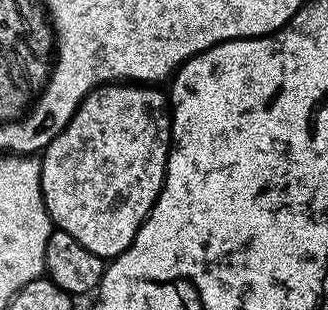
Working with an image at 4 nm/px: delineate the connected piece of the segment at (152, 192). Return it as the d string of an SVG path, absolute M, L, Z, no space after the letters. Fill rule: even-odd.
M130 81L94 87L41 155L41 193L52 224L69 233L69 237L77 237L85 249L97 253L104 261L114 259L133 241L163 190L170 143L169 103L164 92L162 95L154 86Z

